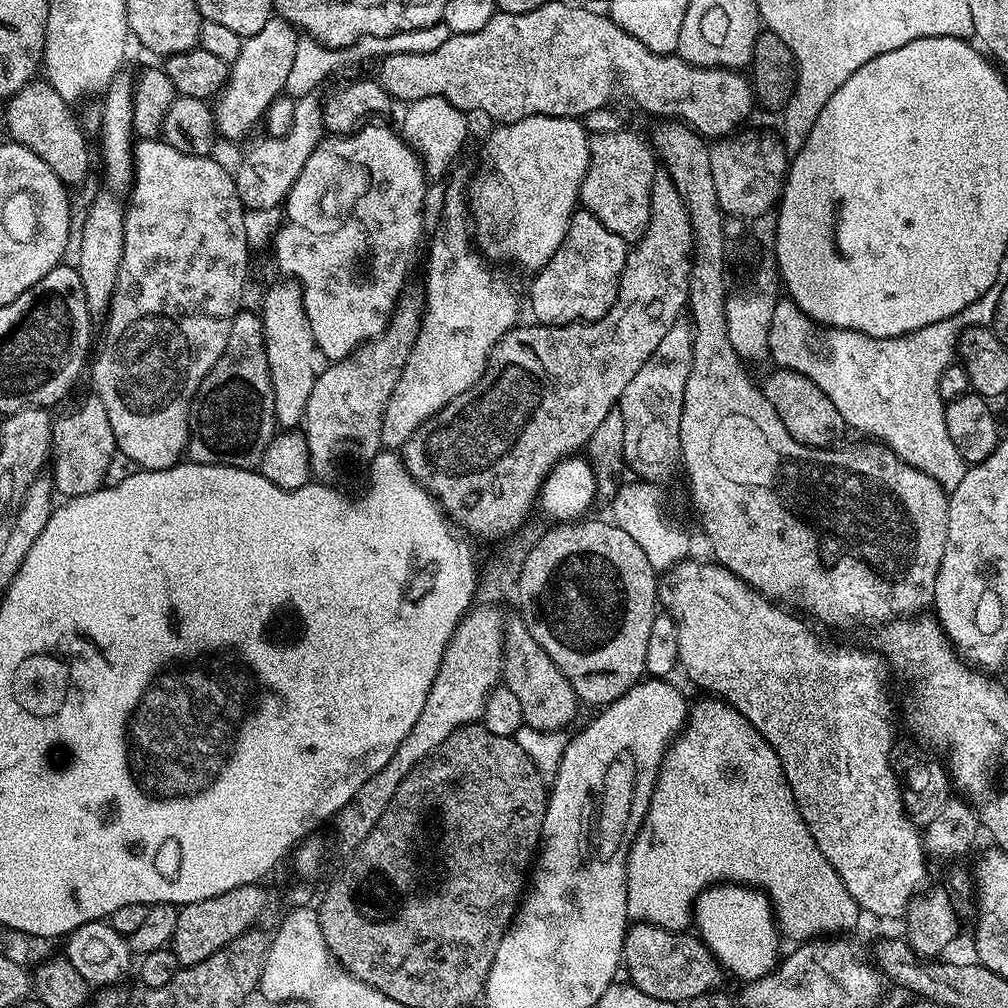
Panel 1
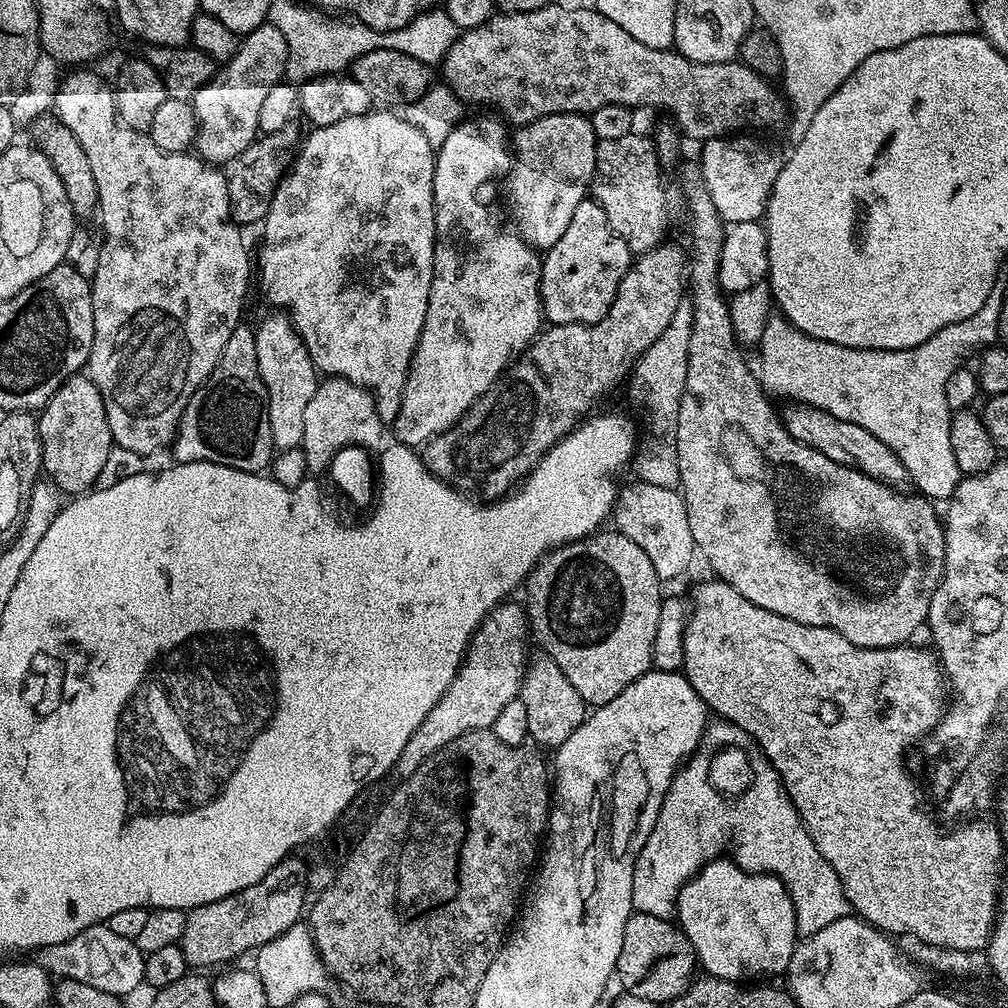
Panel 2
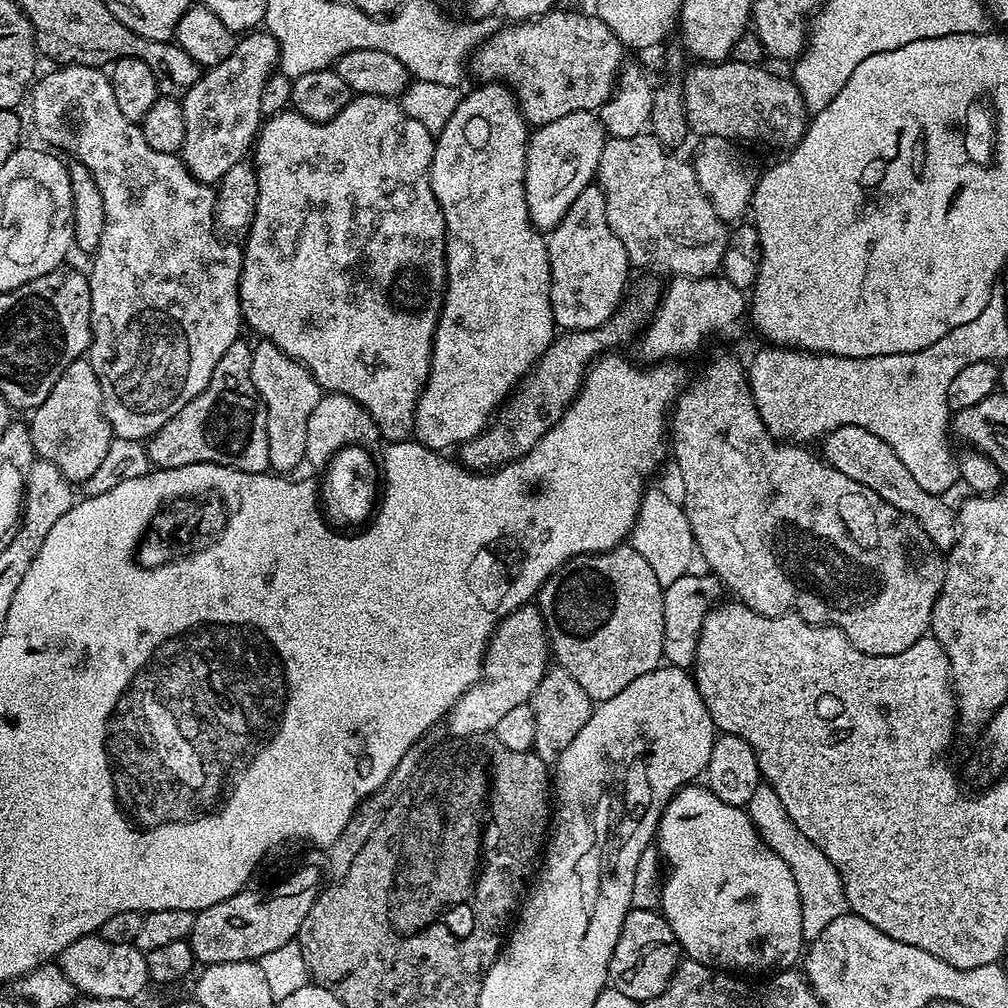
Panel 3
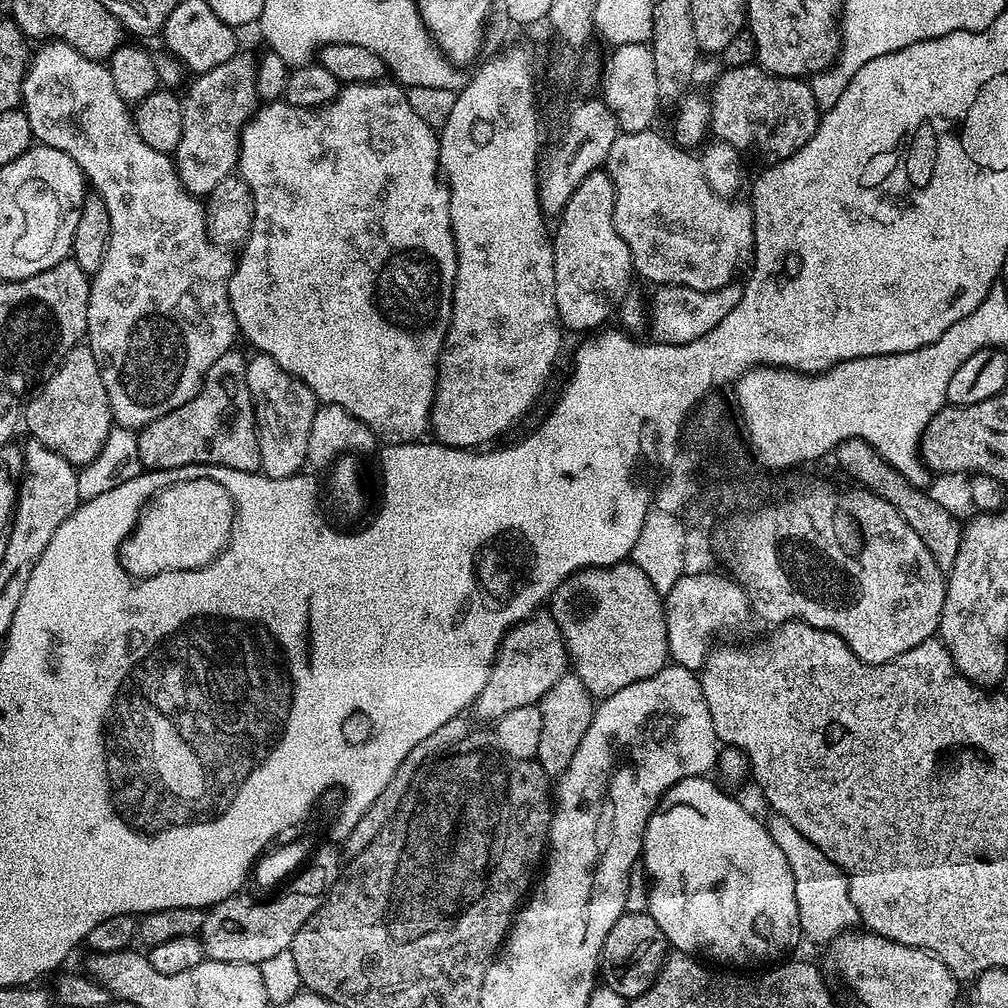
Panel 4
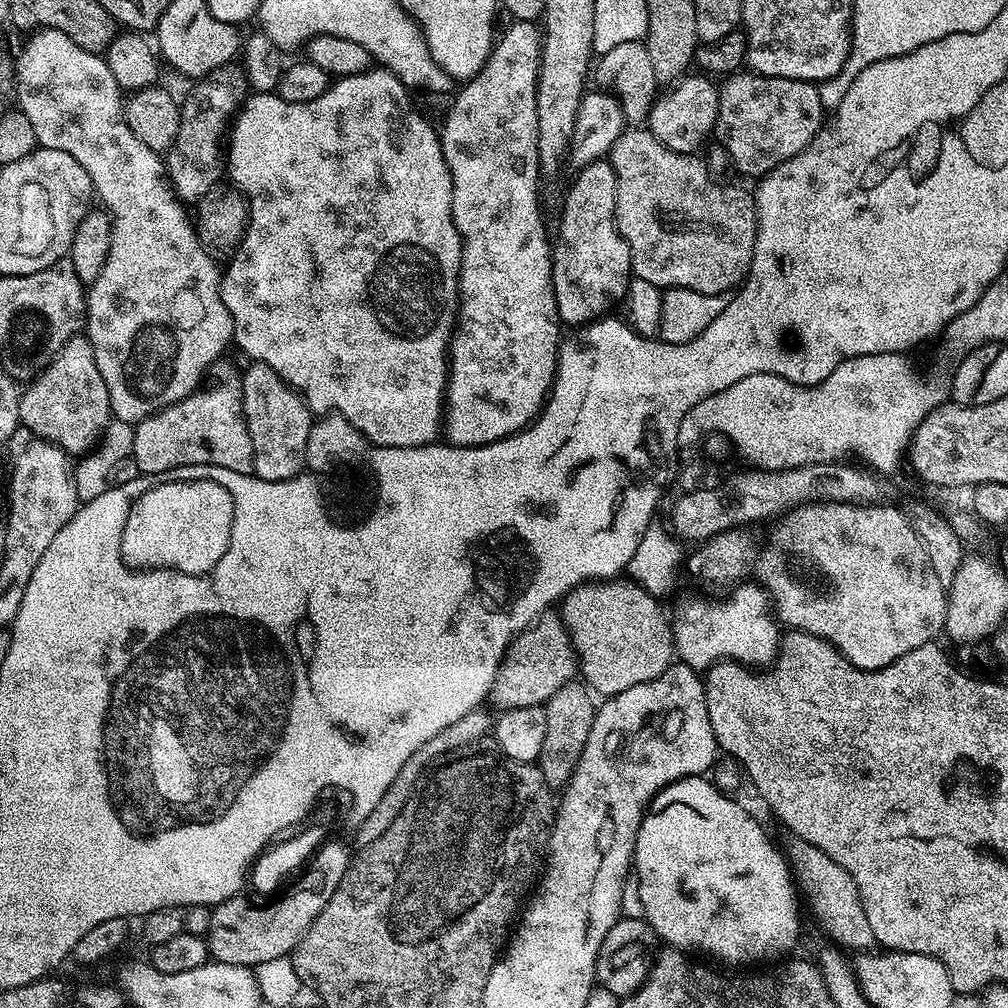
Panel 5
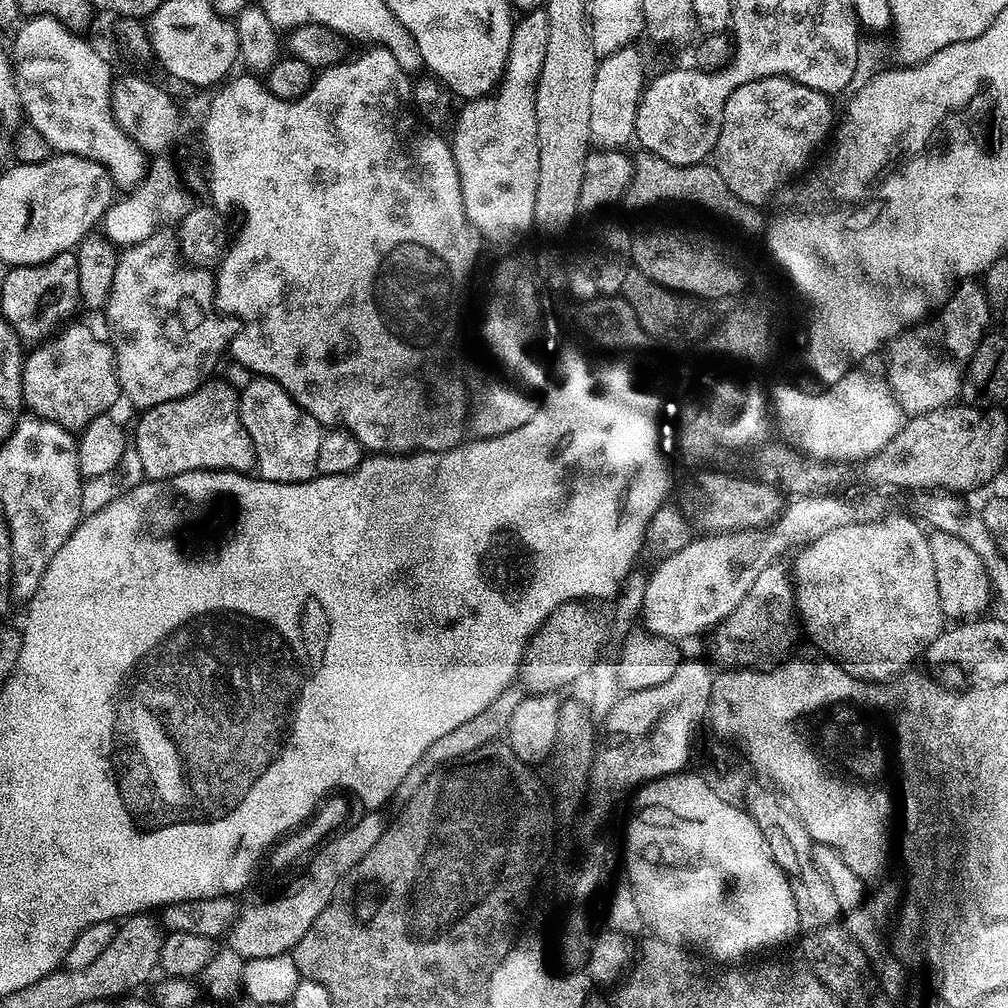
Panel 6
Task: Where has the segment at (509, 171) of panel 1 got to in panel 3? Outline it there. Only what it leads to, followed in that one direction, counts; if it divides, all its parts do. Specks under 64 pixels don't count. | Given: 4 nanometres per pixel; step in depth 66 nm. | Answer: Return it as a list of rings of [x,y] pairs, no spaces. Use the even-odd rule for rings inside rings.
[[[575,112],[566,114],[566,118],[554,118],[554,122],[539,125],[529,135],[524,189],[528,213],[537,228],[556,228],[566,210],[570,210],[570,202],[596,180],[605,139],[605,130],[596,112]]]

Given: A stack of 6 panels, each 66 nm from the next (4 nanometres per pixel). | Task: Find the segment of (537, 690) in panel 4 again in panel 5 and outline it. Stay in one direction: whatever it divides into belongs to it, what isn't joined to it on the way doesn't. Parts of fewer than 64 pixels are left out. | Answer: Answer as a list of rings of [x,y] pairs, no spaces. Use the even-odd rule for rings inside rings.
[[[546,611],[512,639],[492,684],[491,703],[501,704],[499,707],[504,710],[541,707],[562,686],[573,683],[577,672],[576,651],[559,611]]]

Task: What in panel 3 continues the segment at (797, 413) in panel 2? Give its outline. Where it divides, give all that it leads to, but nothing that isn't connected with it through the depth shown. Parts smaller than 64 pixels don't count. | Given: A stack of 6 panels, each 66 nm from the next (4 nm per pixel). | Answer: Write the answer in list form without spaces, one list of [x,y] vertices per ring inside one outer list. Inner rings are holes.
[[[842,426],[823,437],[823,444],[822,456],[829,468],[846,474],[846,478],[854,478],[854,482],[862,482],[862,486],[874,490],[878,498],[890,502],[890,506],[894,506],[899,512],[912,516],[923,526],[941,553],[947,554],[952,551],[956,545],[958,531],[957,509],[951,508],[944,496],[935,496],[922,490],[922,486],[918,486],[918,481],[912,477],[910,470],[902,466],[902,458],[898,458],[898,454],[894,454],[894,450],[890,450],[890,446],[882,442],[878,434],[870,434],[870,430],[862,426]]]

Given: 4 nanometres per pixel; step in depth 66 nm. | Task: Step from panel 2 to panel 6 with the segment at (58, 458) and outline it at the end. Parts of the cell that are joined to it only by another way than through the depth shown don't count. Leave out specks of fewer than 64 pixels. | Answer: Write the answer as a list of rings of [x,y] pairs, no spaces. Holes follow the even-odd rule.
[[[69,323],[51,338],[39,343],[22,360],[24,408],[31,415],[67,428],[76,434],[94,418],[112,410],[121,399],[116,378],[114,349],[107,339],[99,340],[84,324]],[[65,331],[65,332],[64,332]]]

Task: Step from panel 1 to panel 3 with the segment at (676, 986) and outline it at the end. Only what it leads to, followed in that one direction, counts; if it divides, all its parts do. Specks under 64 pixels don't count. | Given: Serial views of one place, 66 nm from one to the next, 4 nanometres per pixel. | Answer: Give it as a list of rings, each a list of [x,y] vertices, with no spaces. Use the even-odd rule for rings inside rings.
[[[629,908],[608,963],[608,984],[637,1002],[653,1000],[666,990],[682,959],[682,949],[670,922],[651,908]]]

